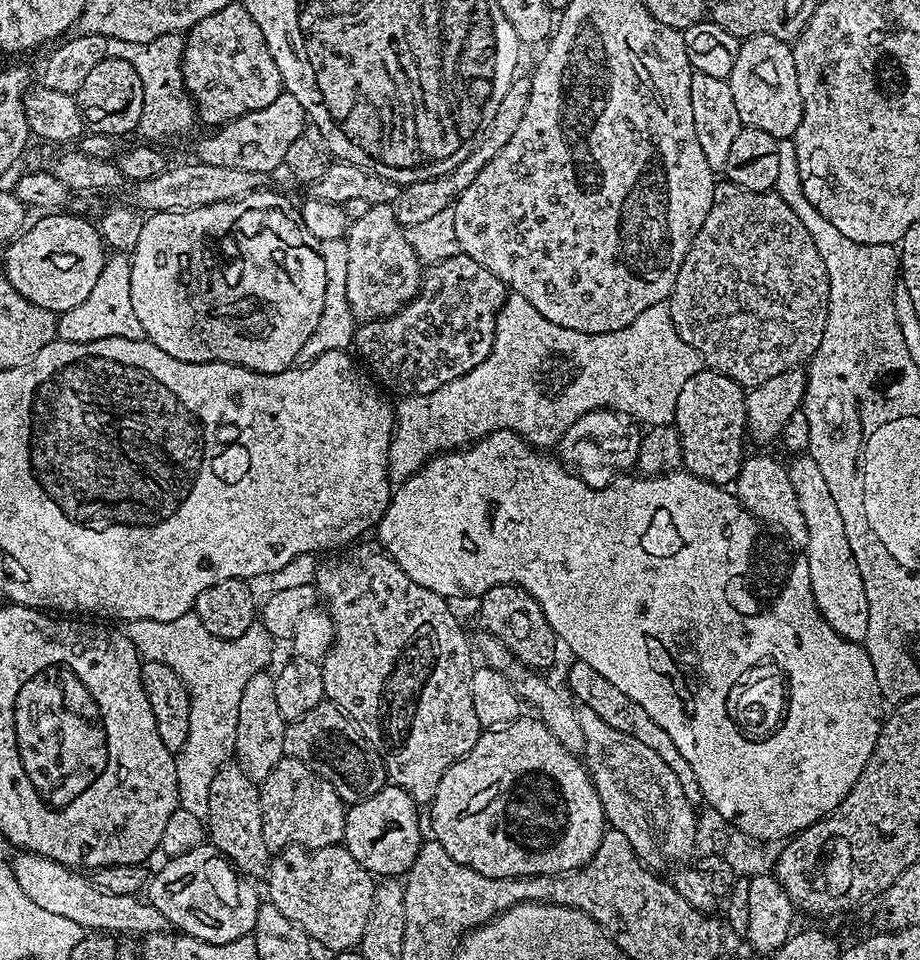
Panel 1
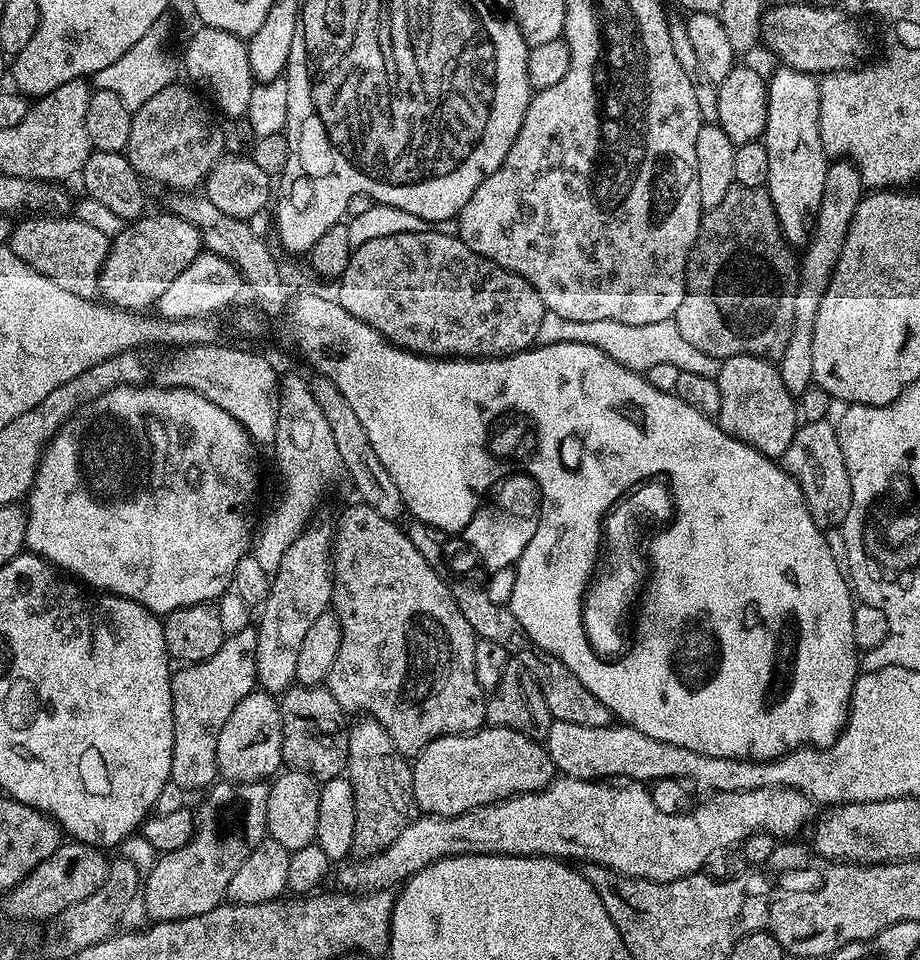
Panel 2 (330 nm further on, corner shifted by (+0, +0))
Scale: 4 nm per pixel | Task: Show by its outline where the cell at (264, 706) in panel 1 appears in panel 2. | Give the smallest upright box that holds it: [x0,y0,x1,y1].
[255,523,332,694]

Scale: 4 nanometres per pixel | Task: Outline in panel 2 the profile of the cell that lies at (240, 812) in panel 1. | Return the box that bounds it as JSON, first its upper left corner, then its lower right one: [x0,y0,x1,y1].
[216,690,282,784]

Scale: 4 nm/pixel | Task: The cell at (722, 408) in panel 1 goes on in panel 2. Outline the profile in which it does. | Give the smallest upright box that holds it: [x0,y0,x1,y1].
[716,356,798,458]

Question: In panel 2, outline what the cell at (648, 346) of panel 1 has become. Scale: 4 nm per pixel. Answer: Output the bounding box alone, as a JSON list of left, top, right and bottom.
[536,311,721,376]

